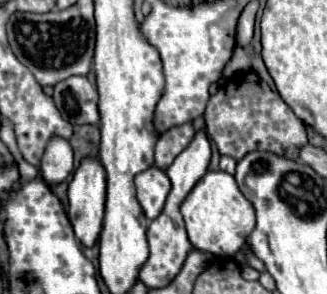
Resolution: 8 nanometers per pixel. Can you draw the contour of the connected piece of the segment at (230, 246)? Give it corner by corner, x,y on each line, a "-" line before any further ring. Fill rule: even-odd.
207,172
195,188
189,192
189,196
181,204
181,214
185,218
189,242
195,250
213,254
213,256
233,256
237,254
245,242
247,236
255,228
255,210
249,204
249,200
241,194
237,188
237,182
227,172

